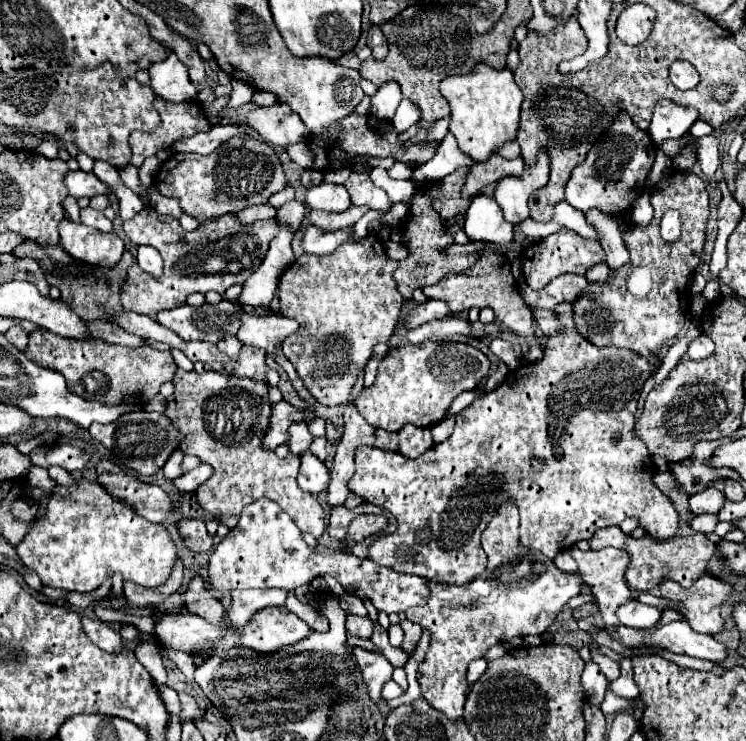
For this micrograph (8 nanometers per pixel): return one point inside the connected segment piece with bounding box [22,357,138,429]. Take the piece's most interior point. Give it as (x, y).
(48, 390)

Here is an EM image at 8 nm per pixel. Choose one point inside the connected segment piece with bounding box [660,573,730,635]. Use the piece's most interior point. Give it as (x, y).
(700, 605)

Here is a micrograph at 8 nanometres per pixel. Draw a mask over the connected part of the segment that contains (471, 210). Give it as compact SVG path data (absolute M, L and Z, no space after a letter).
M482 195L470 201L464 231L470 241L488 241L500 245L510 261L518 257L518 253L510 249L514 241L514 225L504 219L502 209L492 197Z

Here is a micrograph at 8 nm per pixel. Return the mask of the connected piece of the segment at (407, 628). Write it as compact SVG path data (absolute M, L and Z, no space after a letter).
M403 619L400 621L400 626L404 631L404 641L402 641L402 651L406 653L406 655L414 655L414 651L416 651L416 647L418 647L418 643L420 643L420 637L422 637L422 627L420 625L416 625L416 623L412 623L408 619Z

